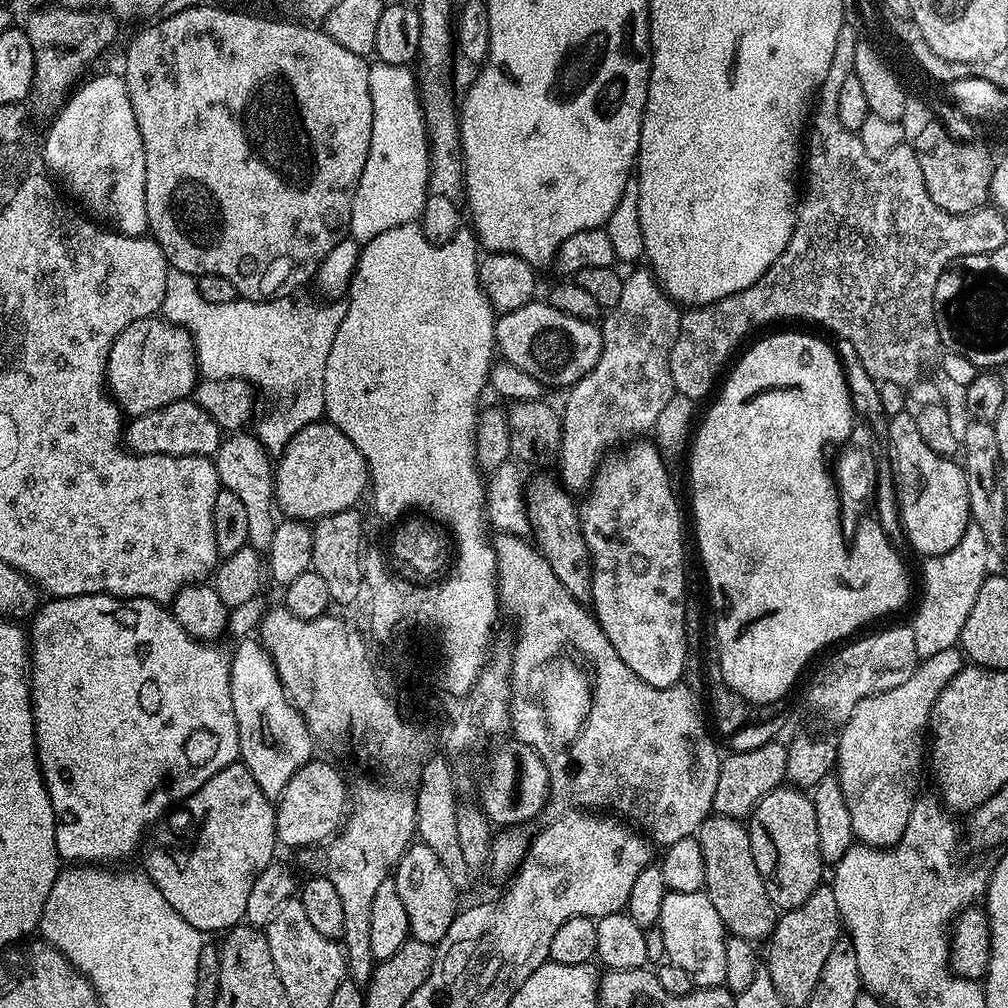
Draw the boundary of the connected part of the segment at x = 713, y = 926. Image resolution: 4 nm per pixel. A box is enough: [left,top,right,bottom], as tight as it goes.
[658,891,726,988]

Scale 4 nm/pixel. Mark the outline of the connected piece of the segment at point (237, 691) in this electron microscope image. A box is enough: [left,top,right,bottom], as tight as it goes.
[230,638,314,798]

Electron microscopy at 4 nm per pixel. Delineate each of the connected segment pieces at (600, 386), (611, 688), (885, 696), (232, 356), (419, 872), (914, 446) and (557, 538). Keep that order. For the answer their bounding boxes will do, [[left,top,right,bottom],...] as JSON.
[[558,267,682,481],[575,656,722,848],[836,647,966,848],[163,271,348,454],[394,842,458,946],[887,411,970,557],[524,475,592,606]]

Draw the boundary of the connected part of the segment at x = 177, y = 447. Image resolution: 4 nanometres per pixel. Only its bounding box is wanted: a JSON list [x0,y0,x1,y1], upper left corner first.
[122,399,222,457]

